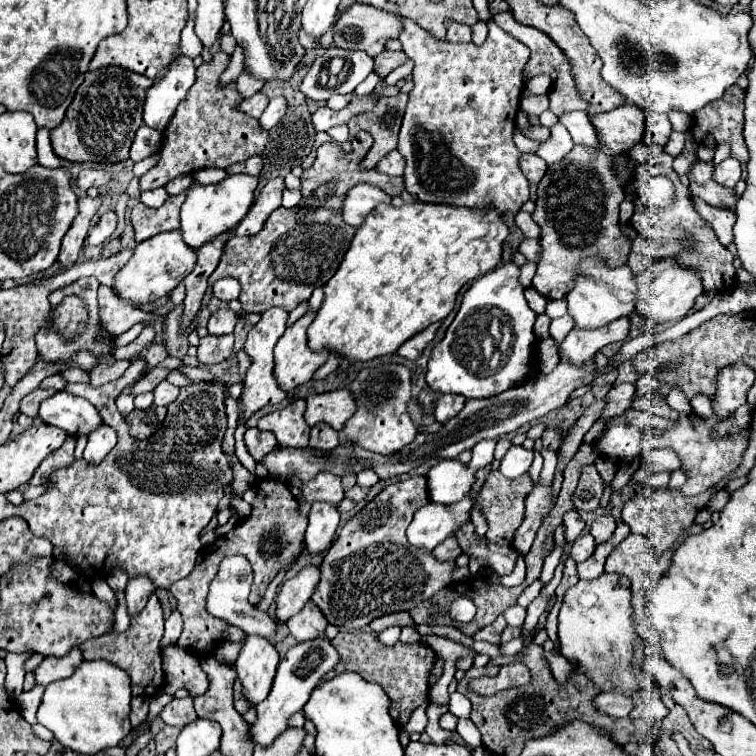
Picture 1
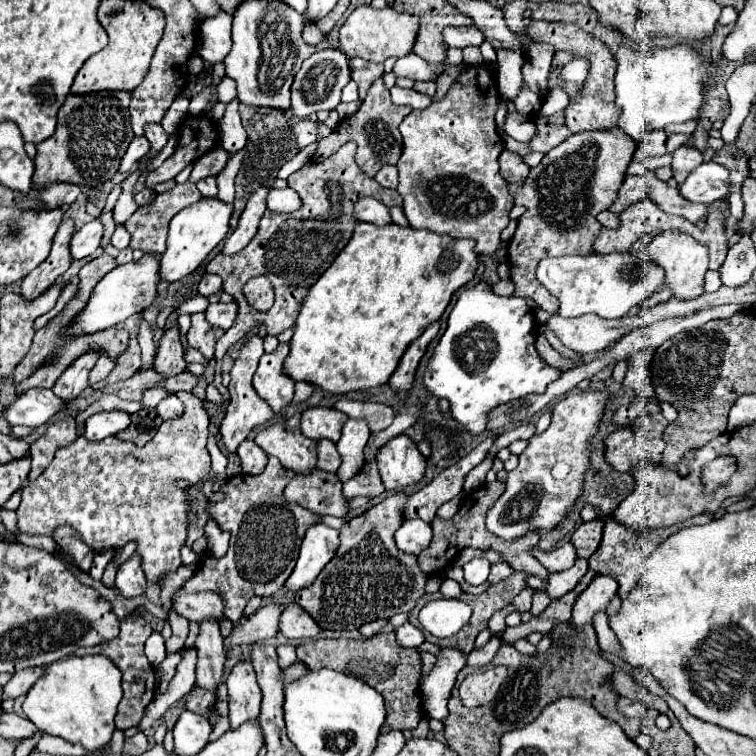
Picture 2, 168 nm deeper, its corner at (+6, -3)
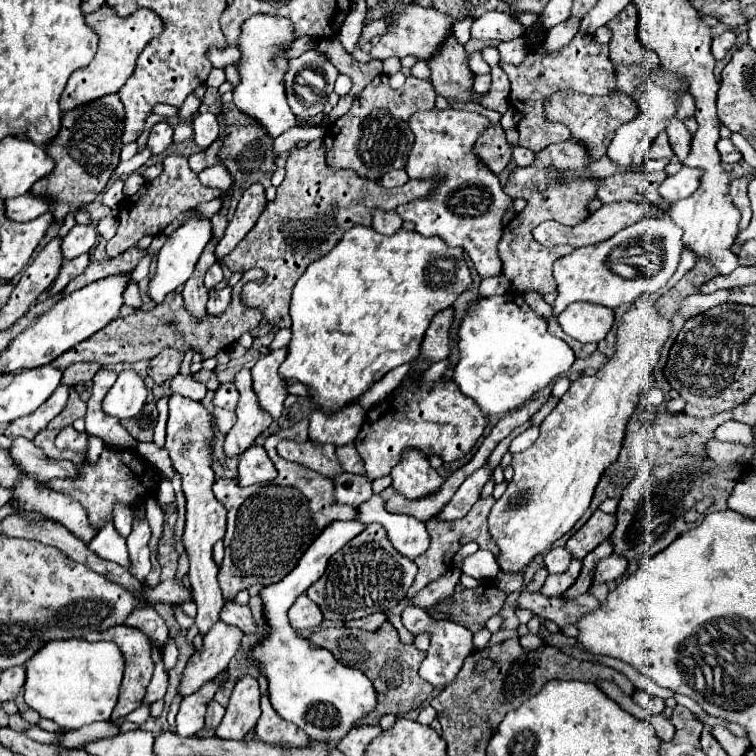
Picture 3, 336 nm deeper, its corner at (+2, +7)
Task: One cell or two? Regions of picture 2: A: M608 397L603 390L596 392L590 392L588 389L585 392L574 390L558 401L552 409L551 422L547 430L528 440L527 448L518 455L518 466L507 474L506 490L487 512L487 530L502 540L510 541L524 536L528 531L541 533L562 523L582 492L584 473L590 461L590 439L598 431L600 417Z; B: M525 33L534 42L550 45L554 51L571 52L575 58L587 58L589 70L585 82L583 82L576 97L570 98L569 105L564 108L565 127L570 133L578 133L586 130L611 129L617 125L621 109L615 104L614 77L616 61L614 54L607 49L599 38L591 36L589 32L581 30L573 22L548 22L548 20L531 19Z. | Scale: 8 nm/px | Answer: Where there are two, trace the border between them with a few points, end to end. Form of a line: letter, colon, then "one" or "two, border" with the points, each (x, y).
A: one
B: one

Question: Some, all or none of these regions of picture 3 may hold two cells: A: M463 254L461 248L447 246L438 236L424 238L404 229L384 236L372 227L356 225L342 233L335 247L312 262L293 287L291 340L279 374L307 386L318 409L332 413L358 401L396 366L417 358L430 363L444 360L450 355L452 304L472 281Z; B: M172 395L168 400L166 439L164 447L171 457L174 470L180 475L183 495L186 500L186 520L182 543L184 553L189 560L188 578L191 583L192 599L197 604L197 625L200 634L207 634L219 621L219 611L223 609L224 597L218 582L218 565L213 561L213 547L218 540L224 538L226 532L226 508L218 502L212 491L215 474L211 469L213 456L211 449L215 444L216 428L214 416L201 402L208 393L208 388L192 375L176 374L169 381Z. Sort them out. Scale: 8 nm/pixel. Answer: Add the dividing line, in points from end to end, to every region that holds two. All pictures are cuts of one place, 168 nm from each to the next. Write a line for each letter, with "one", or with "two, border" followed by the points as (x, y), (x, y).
A: two, border (451, 307), (449, 306), (441, 310), (431, 320), (420, 344), (420, 357)
B: two, border (172, 393), (176, 392), (187, 398), (200, 401)

